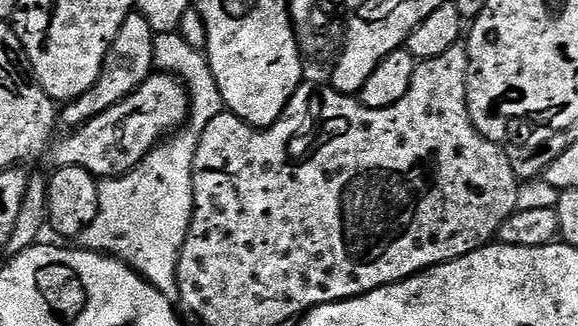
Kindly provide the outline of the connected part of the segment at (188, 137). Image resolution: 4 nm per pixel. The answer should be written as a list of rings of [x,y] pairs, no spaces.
[[[179,31],[157,32],[154,38],[154,65],[159,71],[169,73],[182,81],[188,90],[188,122],[179,134],[165,139],[157,144],[156,149],[140,163],[132,172],[124,176],[113,176],[99,181],[98,214],[86,230],[78,238],[81,248],[89,252],[103,252],[115,256],[123,264],[129,264],[135,272],[145,276],[163,296],[179,297],[178,290],[178,262],[180,251],[188,237],[188,228],[192,225],[192,163],[198,150],[198,142],[220,112],[225,111],[222,94],[218,90],[218,82],[214,82],[214,70],[210,70],[210,62],[204,52],[194,50],[189,46],[186,38],[182,38]]]

